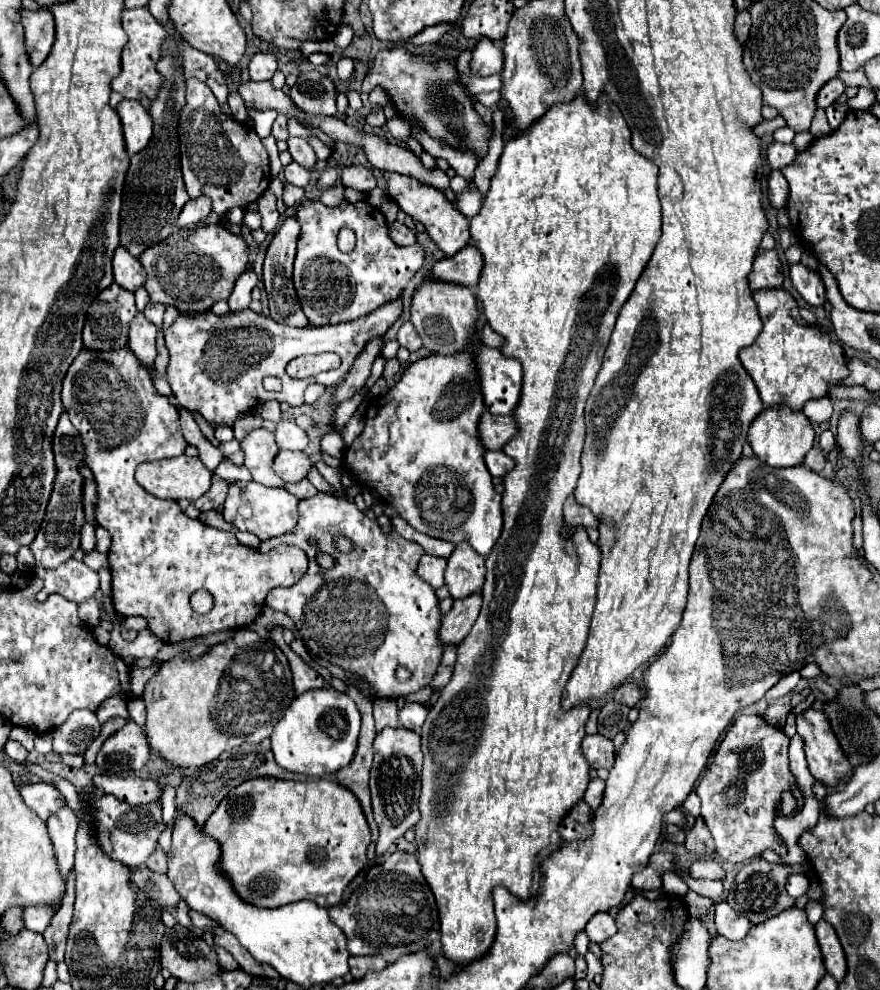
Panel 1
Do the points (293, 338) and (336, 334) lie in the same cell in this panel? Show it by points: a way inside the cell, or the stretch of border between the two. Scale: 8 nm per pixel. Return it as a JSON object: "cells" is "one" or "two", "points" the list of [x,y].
{"cells":"one","points":[[313,335]]}

